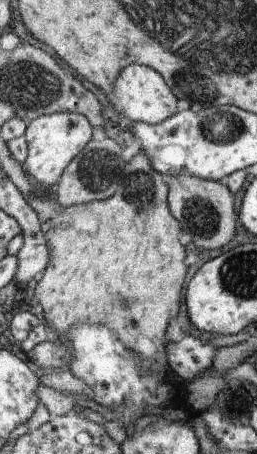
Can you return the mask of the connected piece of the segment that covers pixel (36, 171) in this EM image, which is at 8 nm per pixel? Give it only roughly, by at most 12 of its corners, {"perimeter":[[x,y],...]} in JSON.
{"perimeter":[[56,112],[26,128],[24,171],[44,190],[93,139],[89,118]]}

